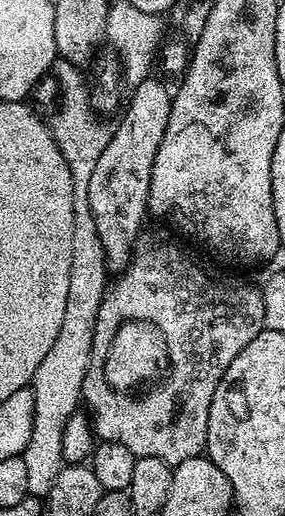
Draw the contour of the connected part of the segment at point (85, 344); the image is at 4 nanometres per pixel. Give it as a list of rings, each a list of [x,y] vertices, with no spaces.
[[[61,59],[55,60],[52,66],[52,77],[62,84],[62,102],[58,105],[58,110],[54,113],[54,118],[48,121],[48,128],[51,137],[54,139],[54,144],[58,146],[60,155],[64,155],[64,163],[68,163],[68,171],[72,171],[72,267],[70,268],[70,274],[68,275],[68,304],[64,306],[64,323],[60,323],[60,335],[56,335],[56,343],[52,343],[52,351],[48,351],[48,355],[44,355],[44,360],[40,362],[40,367],[36,367],[36,375],[32,382],[32,390],[35,397],[35,417],[32,419],[32,435],[28,440],[28,445],[21,453],[21,457],[24,459],[24,467],[28,471],[28,494],[31,497],[37,497],[39,499],[45,498],[48,491],[52,491],[52,483],[56,483],[56,475],[60,475],[60,471],[63,467],[62,460],[62,439],[64,437],[64,427],[68,419],[73,413],[79,412],[80,402],[82,401],[82,384],[86,378],[88,370],[91,368],[92,362],[90,362],[90,352],[94,349],[94,332],[99,332],[100,326],[98,323],[98,312],[102,306],[102,298],[106,296],[108,292],[108,266],[106,263],[106,256],[104,255],[104,247],[100,247],[100,235],[96,235],[96,219],[92,219],[92,207],[90,206],[88,199],[88,183],[92,176],[92,171],[95,170],[96,163],[99,162],[100,155],[103,154],[104,149],[108,146],[111,136],[111,126],[106,126],[104,122],[97,121],[94,118],[94,113],[90,110],[90,93],[86,90],[86,85],[82,82],[83,70],[77,65],[73,65],[71,62],[63,61]]]

